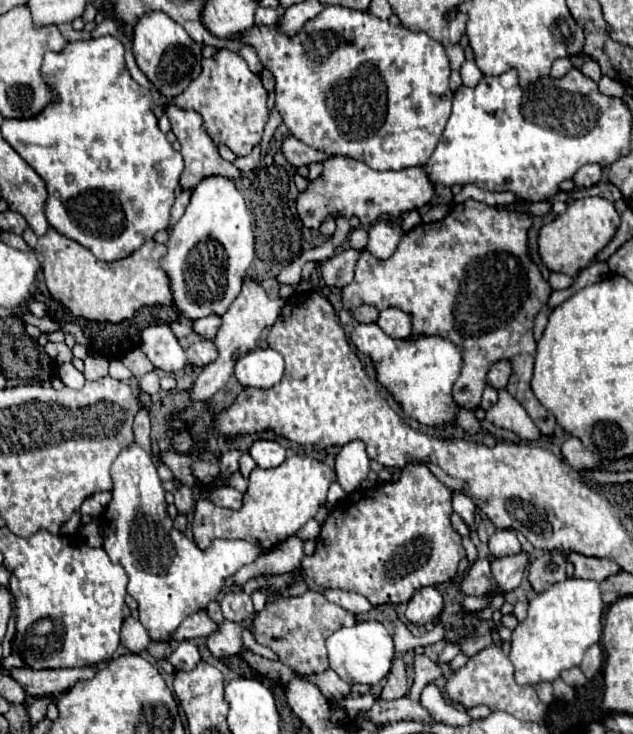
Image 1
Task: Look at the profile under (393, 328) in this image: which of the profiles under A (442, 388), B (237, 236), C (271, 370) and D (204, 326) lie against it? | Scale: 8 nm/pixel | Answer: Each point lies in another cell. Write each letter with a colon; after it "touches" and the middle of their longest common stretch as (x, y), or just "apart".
A: touches (389, 335)
B: apart
C: apart
D: apart

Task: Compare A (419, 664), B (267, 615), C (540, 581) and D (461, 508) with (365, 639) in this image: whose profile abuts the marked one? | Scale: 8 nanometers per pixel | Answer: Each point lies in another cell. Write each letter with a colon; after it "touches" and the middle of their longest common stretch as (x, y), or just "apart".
A: apart
B: touches (329, 636)
C: apart
D: apart

